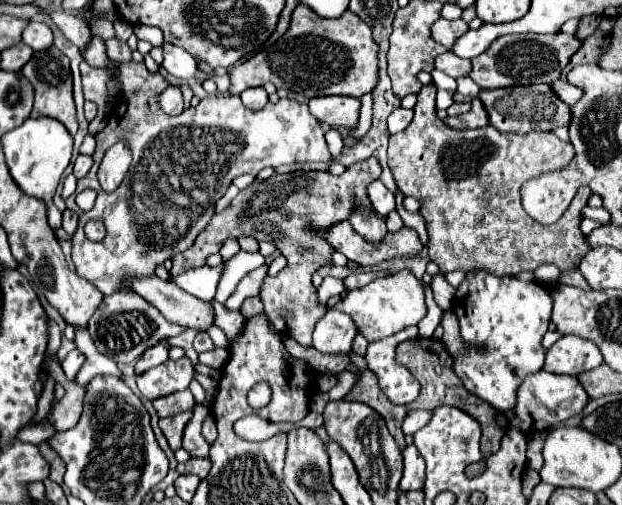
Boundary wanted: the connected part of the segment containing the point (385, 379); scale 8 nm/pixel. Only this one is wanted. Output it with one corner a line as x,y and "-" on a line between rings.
409,326
407,330
401,330
399,334
393,334
391,338
383,338
379,342
371,342
365,354
367,368
375,372
379,388
389,398
389,402
395,404
411,404
419,396
419,382
417,378
395,360
395,348
399,342
411,340
419,336
417,326

